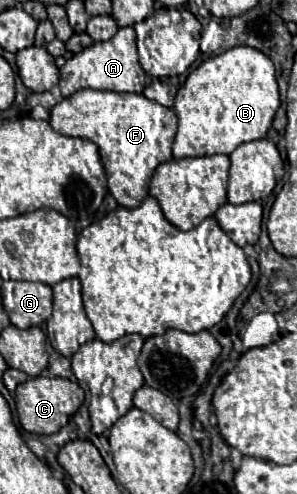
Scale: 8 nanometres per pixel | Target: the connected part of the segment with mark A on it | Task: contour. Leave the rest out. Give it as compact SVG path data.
M123 27L117 31L117 35L113 39L109 39L105 43L93 43L91 47L75 53L61 67L61 79L59 79L59 89L61 89L63 97L69 97L81 89L141 93L145 85L147 85L147 75L139 65L133 27Z

